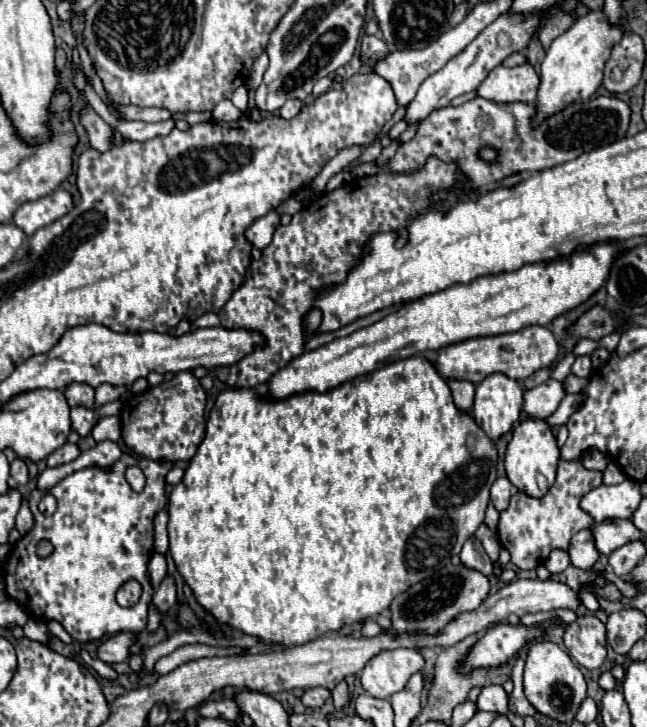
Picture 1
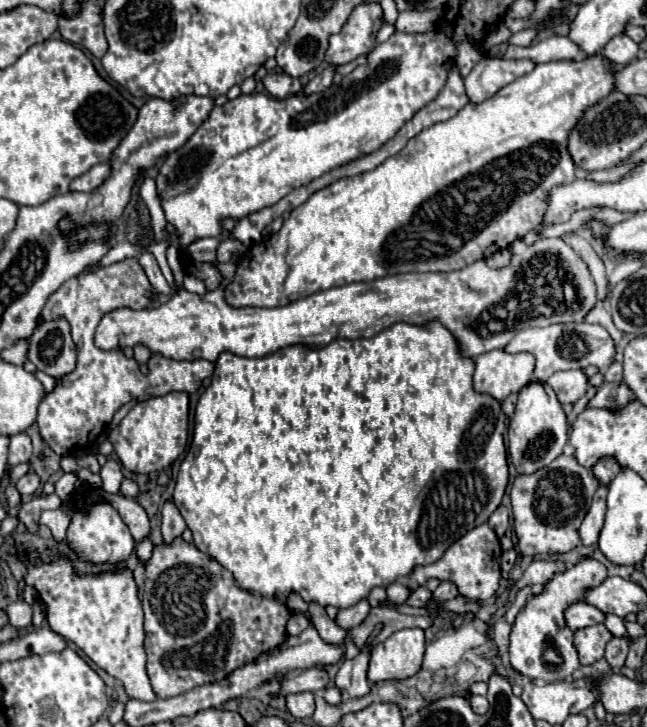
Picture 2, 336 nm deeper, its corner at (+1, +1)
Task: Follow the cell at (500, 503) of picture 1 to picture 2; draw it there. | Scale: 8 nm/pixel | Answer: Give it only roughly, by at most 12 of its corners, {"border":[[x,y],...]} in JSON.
{"border":[[500,504],[490,516],[488,526],[496,536],[510,528],[510,512]]}

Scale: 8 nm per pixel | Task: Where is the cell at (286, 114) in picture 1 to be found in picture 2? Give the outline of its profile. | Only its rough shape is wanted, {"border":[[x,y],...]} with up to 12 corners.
{"border":[[268,74],[264,86],[274,98],[288,98],[302,90],[298,78]]}

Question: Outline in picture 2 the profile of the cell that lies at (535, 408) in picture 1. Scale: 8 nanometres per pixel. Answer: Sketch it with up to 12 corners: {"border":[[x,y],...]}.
{"border":[[582,370],[546,380],[560,404],[576,402],[588,388]]}

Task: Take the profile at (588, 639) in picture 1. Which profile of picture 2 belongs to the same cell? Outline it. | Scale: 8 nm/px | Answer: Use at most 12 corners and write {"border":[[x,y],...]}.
{"border":[[604,624],[576,630],[580,664],[604,656],[612,634]]}

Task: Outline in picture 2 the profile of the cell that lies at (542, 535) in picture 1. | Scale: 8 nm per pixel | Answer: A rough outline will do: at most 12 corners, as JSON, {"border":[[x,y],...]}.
{"border":[[558,456],[516,476],[522,556],[566,554],[600,482]]}

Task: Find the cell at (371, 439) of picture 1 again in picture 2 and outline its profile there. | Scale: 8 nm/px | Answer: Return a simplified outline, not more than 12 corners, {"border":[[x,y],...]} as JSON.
{"border":[[442,324],[220,354],[176,508],[350,608],[502,502]]}

